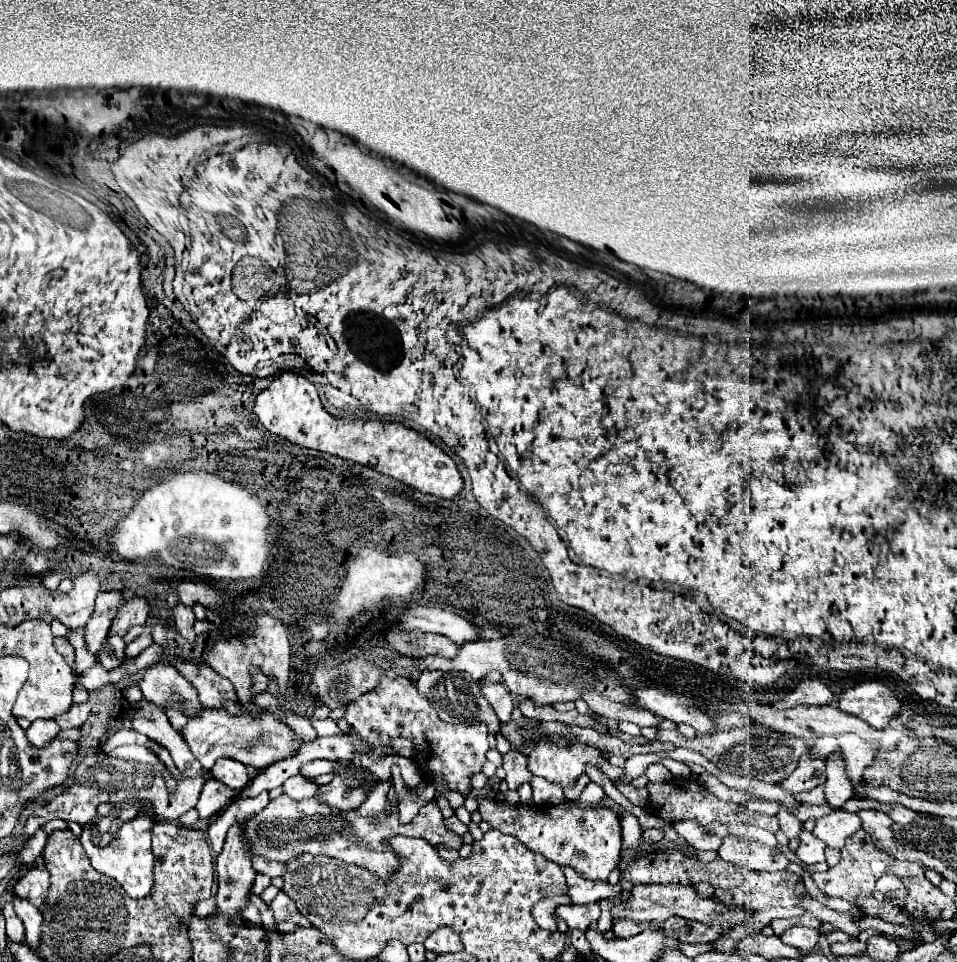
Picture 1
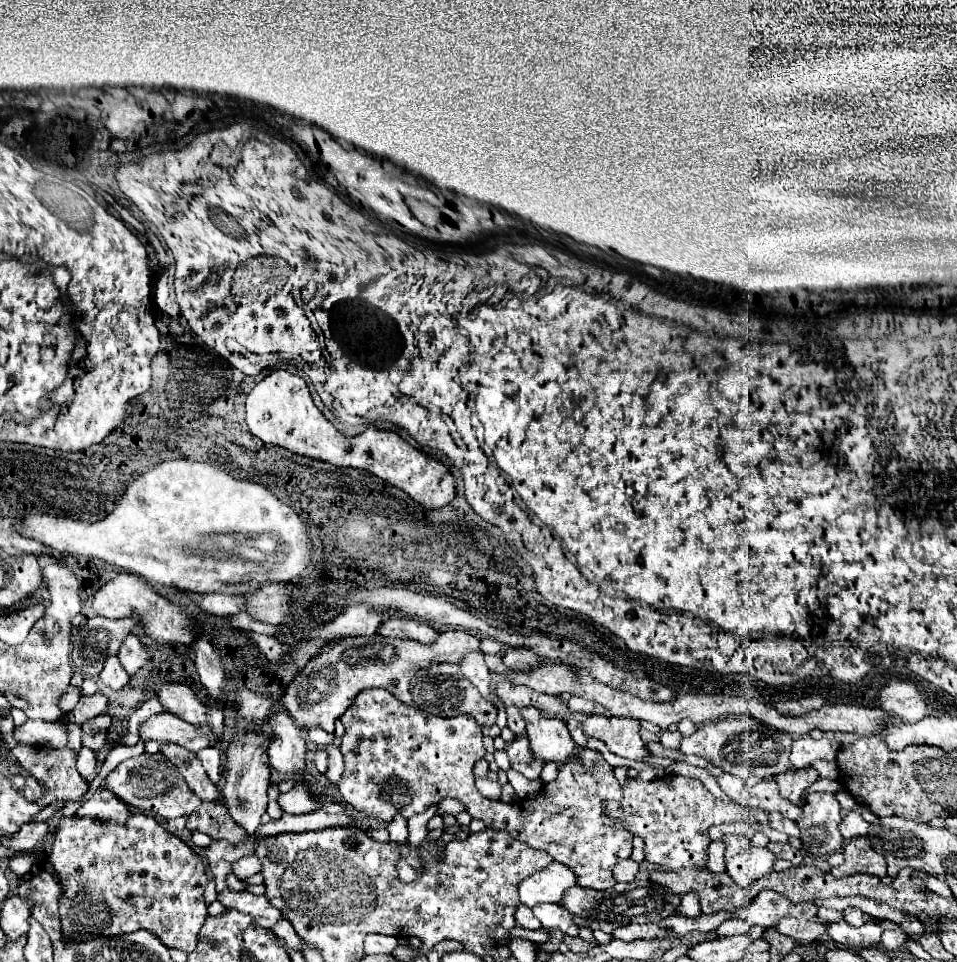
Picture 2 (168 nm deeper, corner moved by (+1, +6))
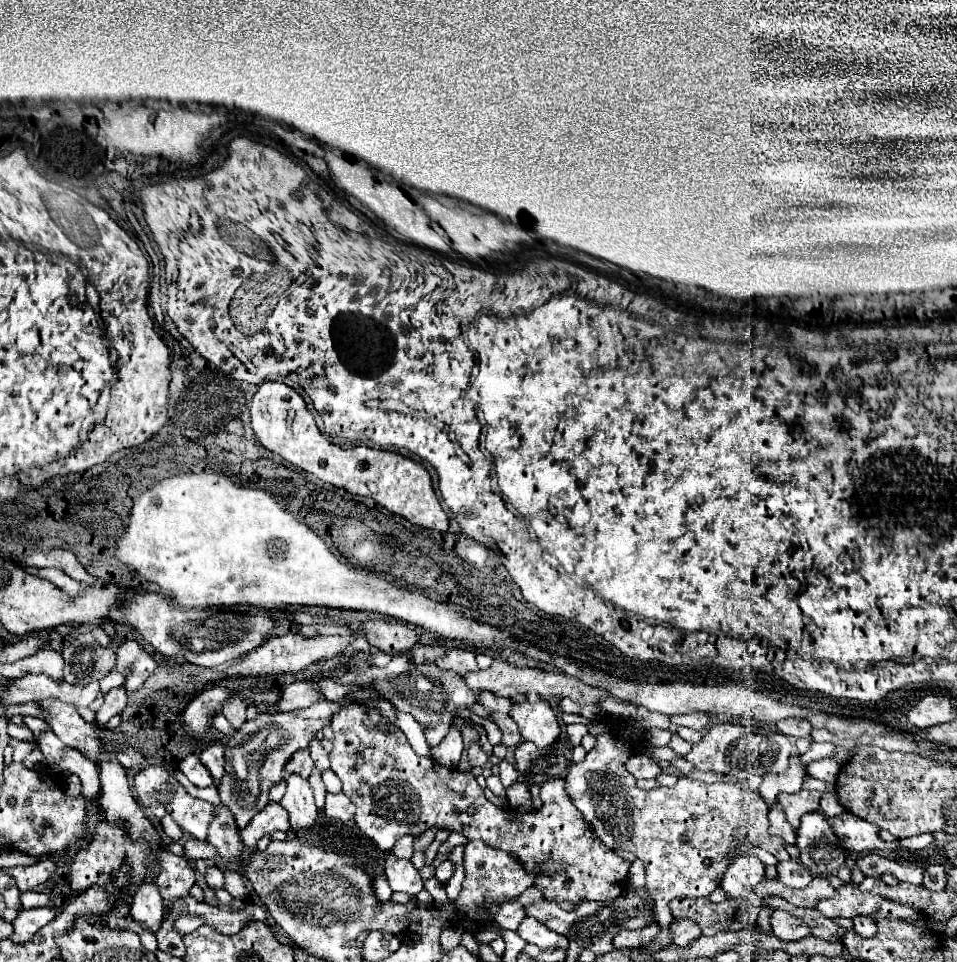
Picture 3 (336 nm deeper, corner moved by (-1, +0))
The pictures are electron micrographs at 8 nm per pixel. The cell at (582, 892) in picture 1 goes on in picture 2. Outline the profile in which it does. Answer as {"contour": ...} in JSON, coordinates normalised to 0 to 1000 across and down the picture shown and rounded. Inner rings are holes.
{"contour":[[[576,896],[576,900],[544,917],[542,936],[553,944],[565,938],[586,938],[590,927],[599,921],[603,921],[601,906],[584,896]]]}

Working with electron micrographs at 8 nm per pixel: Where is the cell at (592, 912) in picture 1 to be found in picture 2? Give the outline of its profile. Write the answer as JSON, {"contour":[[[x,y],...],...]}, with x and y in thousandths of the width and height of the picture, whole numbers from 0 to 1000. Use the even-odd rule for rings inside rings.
{"contour":[[[567,940],[567,942],[559,942],[557,950],[565,956],[565,960],[569,965],[582,965],[586,969],[590,969],[592,973],[601,973],[605,971],[607,963],[601,960],[601,950],[597,950],[590,942],[582,942],[582,940]]]}

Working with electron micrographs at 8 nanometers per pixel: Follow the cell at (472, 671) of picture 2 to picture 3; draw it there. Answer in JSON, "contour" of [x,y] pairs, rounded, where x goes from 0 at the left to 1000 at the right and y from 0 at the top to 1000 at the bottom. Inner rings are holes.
{"contour":[[[469,674],[463,684],[457,684],[457,692],[473,696],[480,703],[484,703],[488,696],[501,696],[496,688],[496,678],[488,674]]]}

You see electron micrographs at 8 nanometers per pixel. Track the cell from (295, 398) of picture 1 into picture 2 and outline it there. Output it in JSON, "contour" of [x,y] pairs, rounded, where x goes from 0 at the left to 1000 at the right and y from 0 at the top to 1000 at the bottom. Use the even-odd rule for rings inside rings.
{"contour":[[[287,385],[277,395],[273,395],[260,407],[256,424],[260,447],[279,462],[289,462],[304,470],[340,478],[348,484],[383,489],[404,503],[419,507],[434,522],[440,522],[446,528],[467,526],[475,518],[475,495],[461,478],[444,472],[438,466],[432,466],[411,447],[386,443],[373,453],[356,451],[329,422],[319,395],[300,385]]]}

